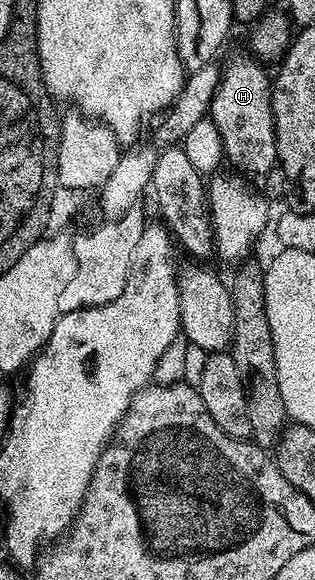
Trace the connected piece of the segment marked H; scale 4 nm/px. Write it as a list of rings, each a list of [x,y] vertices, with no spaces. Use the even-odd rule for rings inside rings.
[[[236,56],[228,65],[223,65],[210,107],[210,118],[222,137],[225,161],[229,165],[232,163],[237,173],[253,172],[260,178],[278,164],[272,113],[273,77],[270,72],[268,76],[264,69],[267,67],[259,59],[248,56]]]

